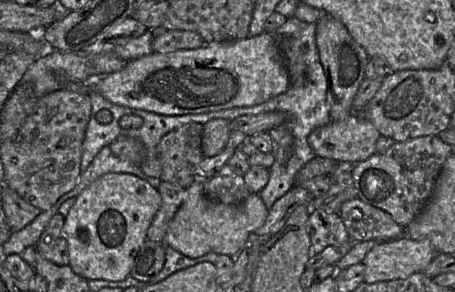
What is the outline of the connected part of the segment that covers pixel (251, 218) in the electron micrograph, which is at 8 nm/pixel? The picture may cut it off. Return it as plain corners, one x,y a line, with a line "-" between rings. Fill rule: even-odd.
196,181
187,188
187,197
174,215
165,236
165,244
181,254
198,258
214,252
237,255
251,233
263,226
269,213
259,193
251,192
241,204
224,204
209,199
203,191
205,181

